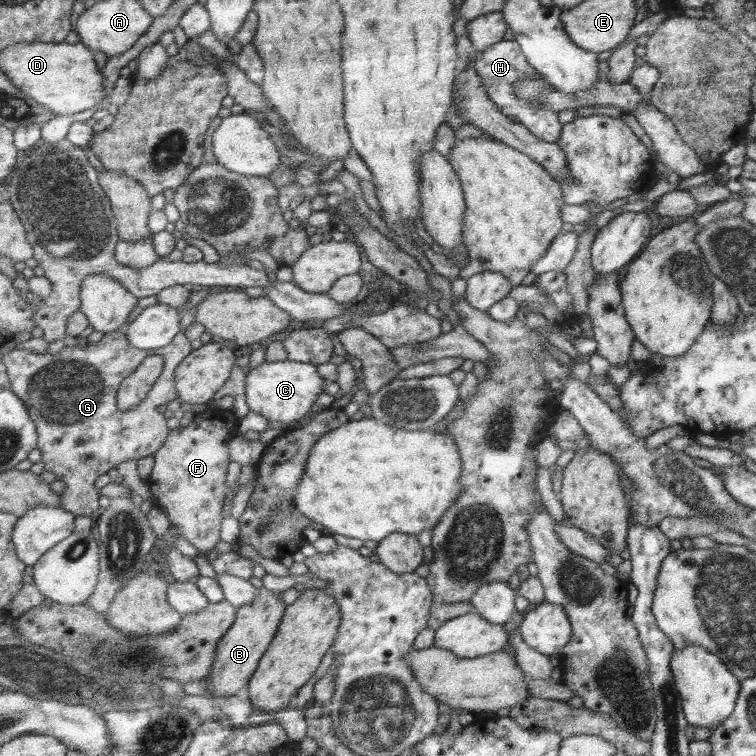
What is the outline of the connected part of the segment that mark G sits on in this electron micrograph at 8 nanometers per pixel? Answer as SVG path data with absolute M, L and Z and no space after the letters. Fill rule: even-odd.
M115 330L105 334L97 343L87 345L85 349L79 347L63 347L59 353L33 353L29 350L5 348L1 361L7 367L10 384L28 407L29 416L36 423L39 435L38 449L42 453L44 470L53 473L57 481L65 484L62 508L76 516L88 516L102 509L104 501L95 488L95 480L99 476L107 475L112 468L126 460L137 460L147 456L154 456L167 442L171 433L167 426L167 418L162 409L169 402L180 398L176 387L176 372L180 364L193 352L191 340L180 332L171 345L160 349L138 349L129 342L126 330ZM151 355L161 355L165 366L159 378L158 387L149 391L148 397L139 404L137 409L121 411L118 404L118 394L124 380L137 370L137 367Z

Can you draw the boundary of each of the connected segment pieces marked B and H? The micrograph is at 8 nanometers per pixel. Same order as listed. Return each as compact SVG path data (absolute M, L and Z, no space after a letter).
M263 586L251 604L238 607L233 626L220 640L212 674L205 680L207 692L213 698L229 698L245 693L250 678L280 629L286 609L281 592L267 590Z
M502 40L492 47L488 47L485 52L479 52L477 62L474 64L475 72L479 74L483 86L487 89L490 99L501 109L503 114L514 118L521 126L524 126L533 136L544 140L545 142L555 143L560 138L560 131L563 125L557 121L557 114L549 107L540 105L537 101L531 99L522 99L518 97L515 83L521 77L529 79L543 80L539 72L535 72L528 64L524 53L520 50L519 43L515 40Z

